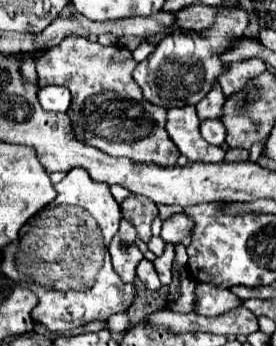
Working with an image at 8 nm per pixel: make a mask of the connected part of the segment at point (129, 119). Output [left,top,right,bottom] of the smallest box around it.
[34,34,180,168]

